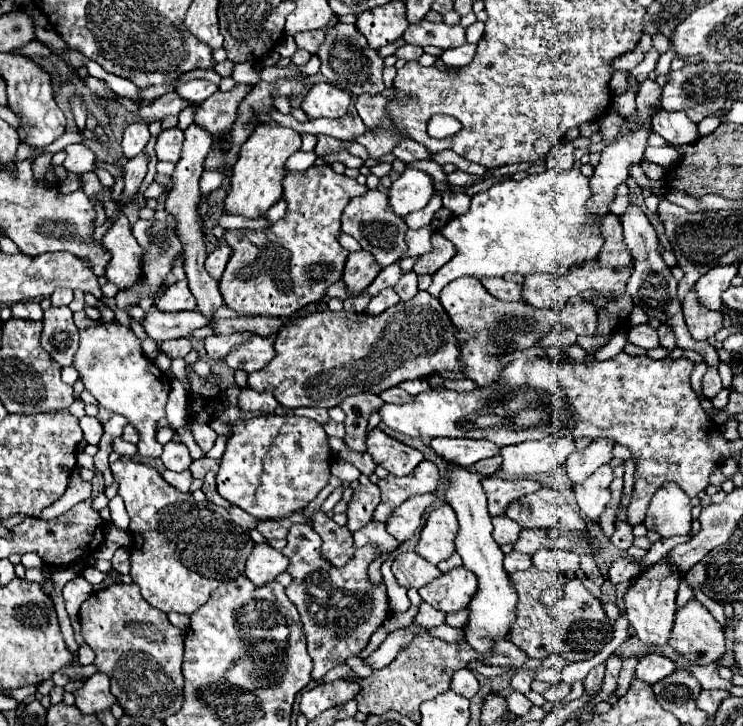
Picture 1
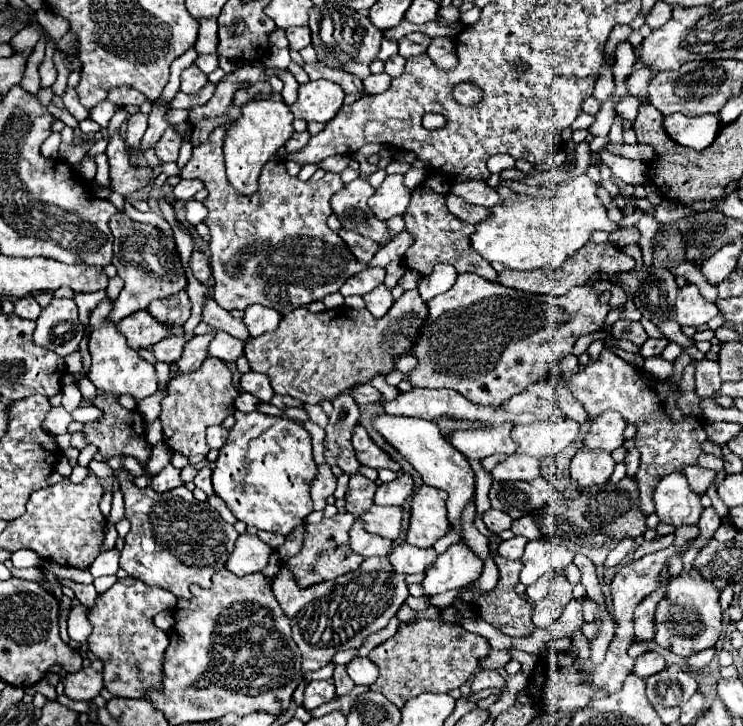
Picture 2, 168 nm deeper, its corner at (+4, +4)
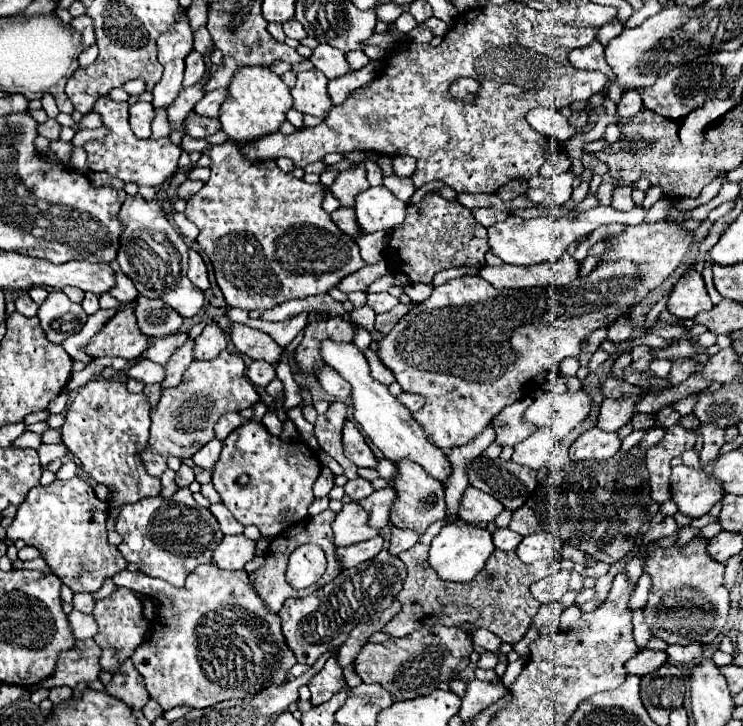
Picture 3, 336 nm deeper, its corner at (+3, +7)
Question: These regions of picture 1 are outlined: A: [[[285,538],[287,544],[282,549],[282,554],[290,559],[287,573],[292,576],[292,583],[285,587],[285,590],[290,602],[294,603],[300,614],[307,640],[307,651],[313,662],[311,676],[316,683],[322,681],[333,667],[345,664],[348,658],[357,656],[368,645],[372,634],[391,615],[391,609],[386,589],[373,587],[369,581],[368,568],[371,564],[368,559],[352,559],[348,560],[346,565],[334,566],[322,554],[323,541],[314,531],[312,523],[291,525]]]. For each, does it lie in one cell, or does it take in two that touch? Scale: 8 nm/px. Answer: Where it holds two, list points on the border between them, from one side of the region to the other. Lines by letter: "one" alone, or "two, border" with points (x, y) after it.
A: one

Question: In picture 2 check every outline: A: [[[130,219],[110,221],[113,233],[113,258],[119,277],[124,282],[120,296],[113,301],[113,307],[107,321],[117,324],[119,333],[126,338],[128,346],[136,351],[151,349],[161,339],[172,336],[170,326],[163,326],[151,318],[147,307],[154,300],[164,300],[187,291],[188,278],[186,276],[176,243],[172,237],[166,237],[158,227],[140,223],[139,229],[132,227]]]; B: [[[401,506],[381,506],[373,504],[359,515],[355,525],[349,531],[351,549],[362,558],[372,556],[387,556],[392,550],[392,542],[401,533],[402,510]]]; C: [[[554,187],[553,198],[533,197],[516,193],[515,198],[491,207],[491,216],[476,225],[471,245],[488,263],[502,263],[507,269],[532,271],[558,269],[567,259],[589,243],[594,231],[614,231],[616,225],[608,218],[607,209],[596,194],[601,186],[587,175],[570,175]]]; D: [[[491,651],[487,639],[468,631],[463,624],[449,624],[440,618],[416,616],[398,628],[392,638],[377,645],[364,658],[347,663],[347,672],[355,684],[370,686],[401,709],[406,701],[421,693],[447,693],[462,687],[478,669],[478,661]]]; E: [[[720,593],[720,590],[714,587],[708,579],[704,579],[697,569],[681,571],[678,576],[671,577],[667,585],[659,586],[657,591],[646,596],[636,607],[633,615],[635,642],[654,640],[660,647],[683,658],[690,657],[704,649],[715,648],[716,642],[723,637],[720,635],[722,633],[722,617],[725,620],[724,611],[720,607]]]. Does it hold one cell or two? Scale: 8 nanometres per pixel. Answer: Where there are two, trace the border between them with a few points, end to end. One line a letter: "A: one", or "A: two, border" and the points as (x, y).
A: two, border (146, 310), (136, 310), (116, 323)
B: two, border (358, 518), (362, 527), (368, 533), (380, 534), (392, 540)
C: one
D: two, border (367, 655), (378, 669), (378, 675), (370, 685)
E: two, border (667, 585), (665, 593), (654, 607), (653, 639)

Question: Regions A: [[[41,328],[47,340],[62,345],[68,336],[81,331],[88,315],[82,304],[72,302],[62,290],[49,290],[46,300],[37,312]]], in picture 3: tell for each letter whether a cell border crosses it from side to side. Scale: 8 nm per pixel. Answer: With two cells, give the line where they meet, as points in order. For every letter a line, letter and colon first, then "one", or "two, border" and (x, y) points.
A: one

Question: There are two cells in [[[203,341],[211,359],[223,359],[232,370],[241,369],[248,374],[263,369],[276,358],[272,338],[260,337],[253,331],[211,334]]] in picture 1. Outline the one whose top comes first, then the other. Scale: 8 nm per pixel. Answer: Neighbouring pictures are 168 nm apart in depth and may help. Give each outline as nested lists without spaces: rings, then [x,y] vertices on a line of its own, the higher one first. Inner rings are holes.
[[[242,331],[230,335],[211,334],[203,339],[204,348],[211,359],[224,360],[226,355],[233,351],[233,347],[246,343],[254,337],[253,331]]]
[[[255,335],[248,342],[233,347],[224,361],[232,370],[241,369],[246,373],[259,371],[276,358],[272,338]]]

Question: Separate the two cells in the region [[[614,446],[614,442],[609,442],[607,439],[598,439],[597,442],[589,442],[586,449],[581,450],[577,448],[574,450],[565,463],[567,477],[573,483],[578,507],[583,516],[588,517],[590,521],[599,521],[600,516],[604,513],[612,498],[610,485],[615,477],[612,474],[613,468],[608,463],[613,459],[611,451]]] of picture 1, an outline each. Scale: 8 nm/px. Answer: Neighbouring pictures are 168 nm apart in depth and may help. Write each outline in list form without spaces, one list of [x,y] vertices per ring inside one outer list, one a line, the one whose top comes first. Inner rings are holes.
[[[598,439],[597,442],[589,442],[586,449],[576,449],[569,459],[566,460],[567,477],[572,481],[573,486],[577,486],[590,478],[590,475],[597,471],[601,465],[610,463],[613,459],[611,453],[614,442],[609,442],[607,439]]]
[[[610,464],[601,465],[590,478],[583,483],[573,486],[578,507],[584,517],[590,521],[599,521],[612,498],[610,485],[615,479]]]

